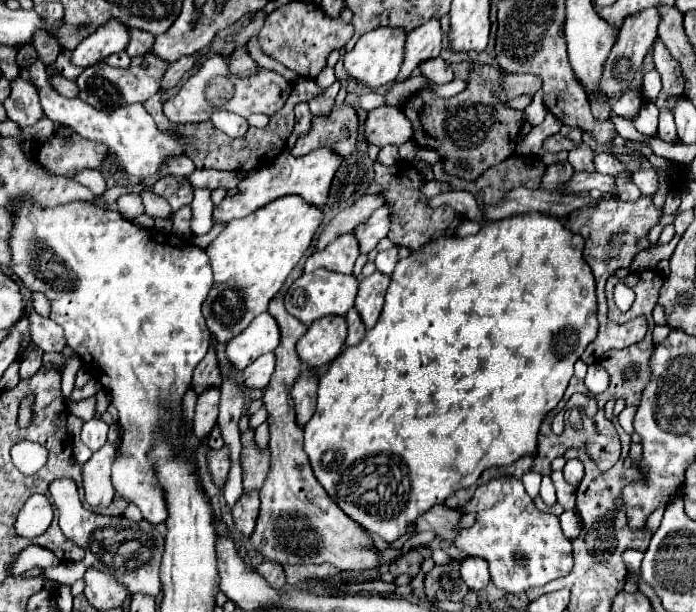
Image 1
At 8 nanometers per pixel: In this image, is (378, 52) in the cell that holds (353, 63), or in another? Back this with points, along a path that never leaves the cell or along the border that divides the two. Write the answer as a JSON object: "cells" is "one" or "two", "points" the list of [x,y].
{"cells":"one","points":[[366,58]]}

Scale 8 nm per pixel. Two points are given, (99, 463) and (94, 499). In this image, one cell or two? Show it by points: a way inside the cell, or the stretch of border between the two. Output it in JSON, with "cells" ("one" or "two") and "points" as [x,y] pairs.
{"cells":"one","points":[[97,481]]}

